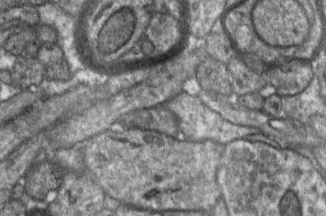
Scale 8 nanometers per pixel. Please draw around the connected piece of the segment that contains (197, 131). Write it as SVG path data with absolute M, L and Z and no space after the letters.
M181 92L160 106L176 116L178 128L185 140L212 140L225 146L234 140L245 139L248 135L265 135L258 128L229 122L203 104L197 95Z

